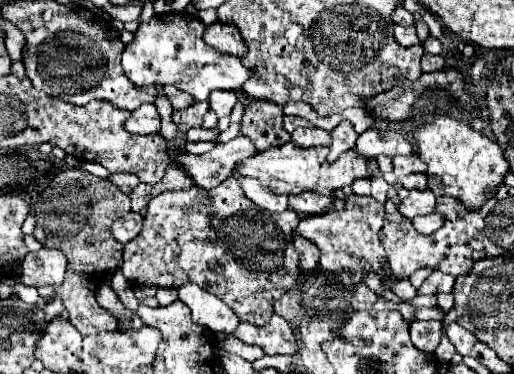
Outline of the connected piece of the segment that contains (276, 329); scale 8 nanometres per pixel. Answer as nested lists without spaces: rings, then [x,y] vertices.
[[[276,313],[264,327],[241,322],[236,332],[238,339],[248,345],[260,345],[268,355],[294,355],[298,351],[298,341],[290,323]]]

